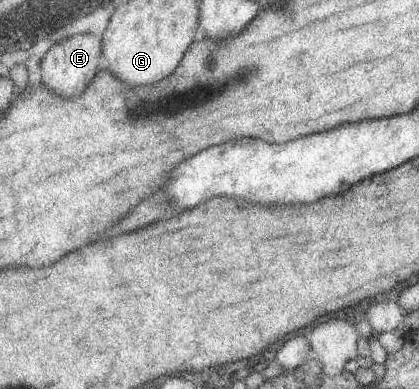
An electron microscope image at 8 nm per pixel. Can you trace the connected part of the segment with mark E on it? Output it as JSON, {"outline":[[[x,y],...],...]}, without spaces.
{"outline":[[[94,33],[67,37],[62,43],[54,42],[42,60],[42,78],[44,83],[62,97],[80,97],[88,91],[94,79],[105,66],[105,46],[103,37]]]}

